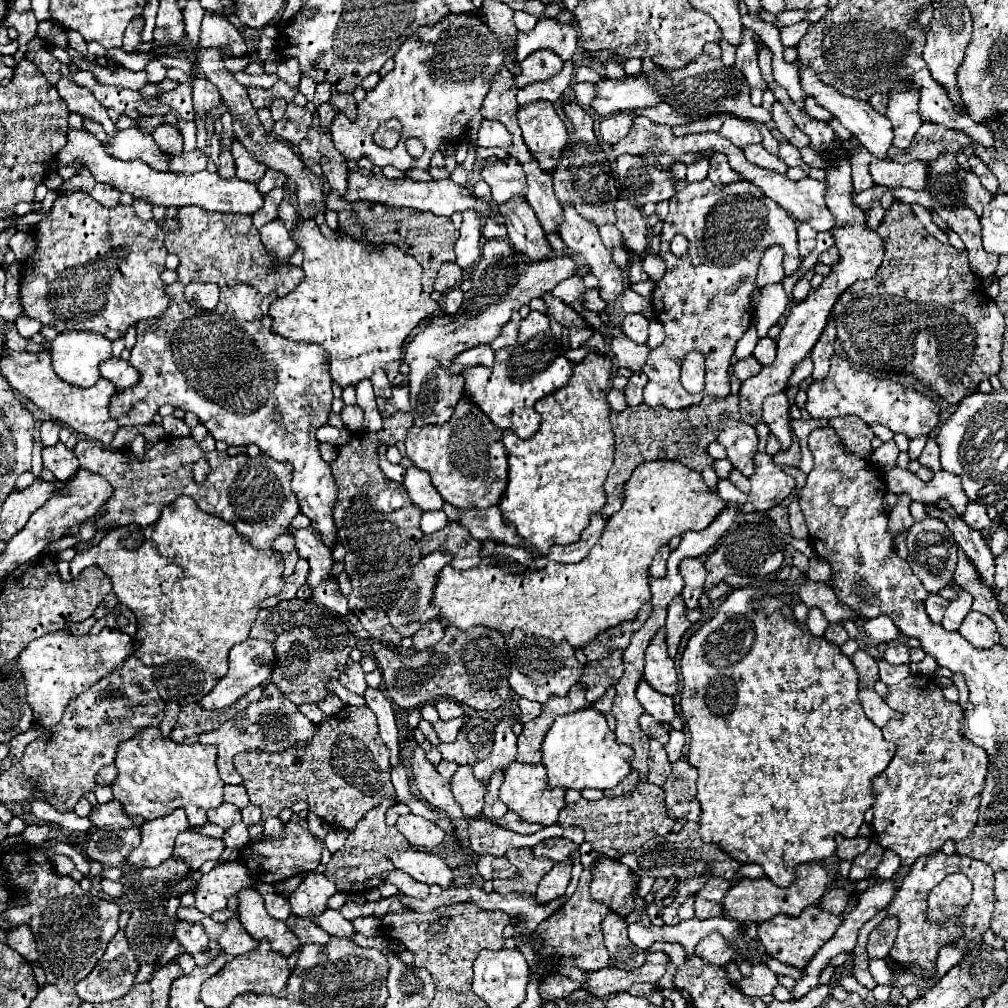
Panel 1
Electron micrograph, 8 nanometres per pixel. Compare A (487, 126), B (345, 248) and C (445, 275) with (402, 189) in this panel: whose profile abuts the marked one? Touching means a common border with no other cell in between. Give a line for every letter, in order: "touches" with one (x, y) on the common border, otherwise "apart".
A: apart
B: apart
C: apart

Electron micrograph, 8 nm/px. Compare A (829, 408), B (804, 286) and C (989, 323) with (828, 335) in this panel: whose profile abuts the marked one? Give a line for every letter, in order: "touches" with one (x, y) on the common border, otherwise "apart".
A: touches (828, 370)
B: apart
C: touches (835, 327)

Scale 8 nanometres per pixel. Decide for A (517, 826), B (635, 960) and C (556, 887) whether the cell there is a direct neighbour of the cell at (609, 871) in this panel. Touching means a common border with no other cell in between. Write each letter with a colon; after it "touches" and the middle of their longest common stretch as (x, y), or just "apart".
A: apart
B: touches (618, 913)
C: apart

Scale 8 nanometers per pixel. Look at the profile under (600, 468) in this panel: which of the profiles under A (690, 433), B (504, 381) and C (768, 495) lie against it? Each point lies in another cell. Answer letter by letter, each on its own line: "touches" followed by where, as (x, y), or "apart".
A: touches (612, 460)
B: touches (537, 411)
C: apart

